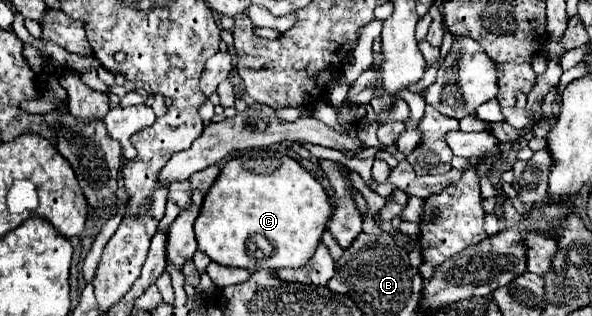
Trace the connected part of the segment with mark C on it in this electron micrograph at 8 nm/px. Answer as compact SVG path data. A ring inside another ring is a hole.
M251 152L251 154L245 154L245 156L239 156L239 158L231 158L223 170L219 172L217 180L213 182L213 188L207 192L205 200L203 200L203 206L201 206L201 212L195 220L195 236L197 236L197 244L199 244L199 250L205 252L213 262L221 264L221 266L235 266L235 268L247 268L251 272L255 270L281 270L281 268L301 268L309 262L309 258L313 256L319 240L321 240L321 234L323 230L327 228L327 220L331 216L331 204L327 200L327 194L323 190L323 186L301 166L297 164L293 158L289 158L287 154L279 154L279 152L273 152L271 156L267 152Z

